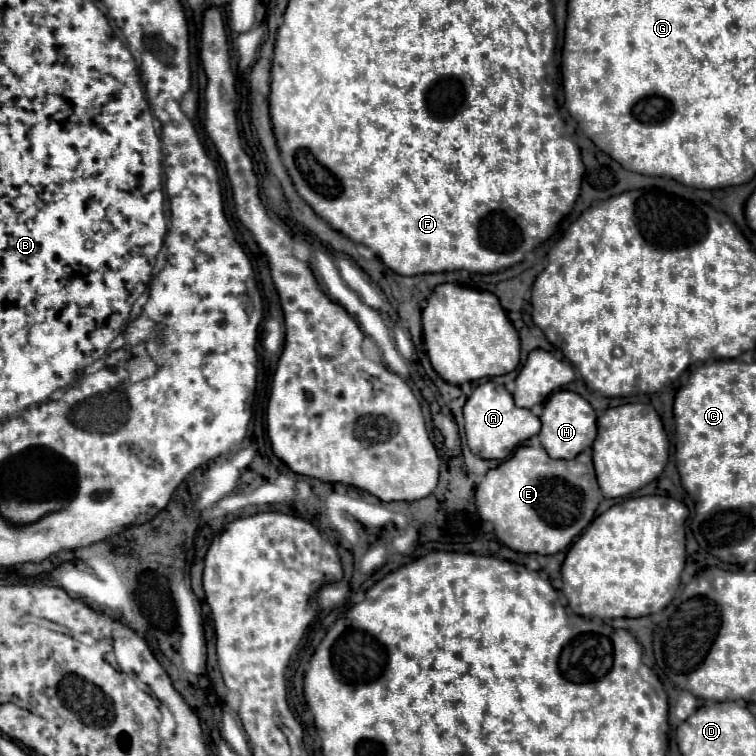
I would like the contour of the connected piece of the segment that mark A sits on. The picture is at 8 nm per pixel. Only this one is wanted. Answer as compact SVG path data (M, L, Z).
M493 381L481 383L473 395L467 399L463 407L465 415L465 435L467 435L467 445L473 455L481 459L497 459L503 461L513 455L513 451L527 439L539 433L541 421L535 417L529 409L521 409L513 403L513 395L503 387Z

